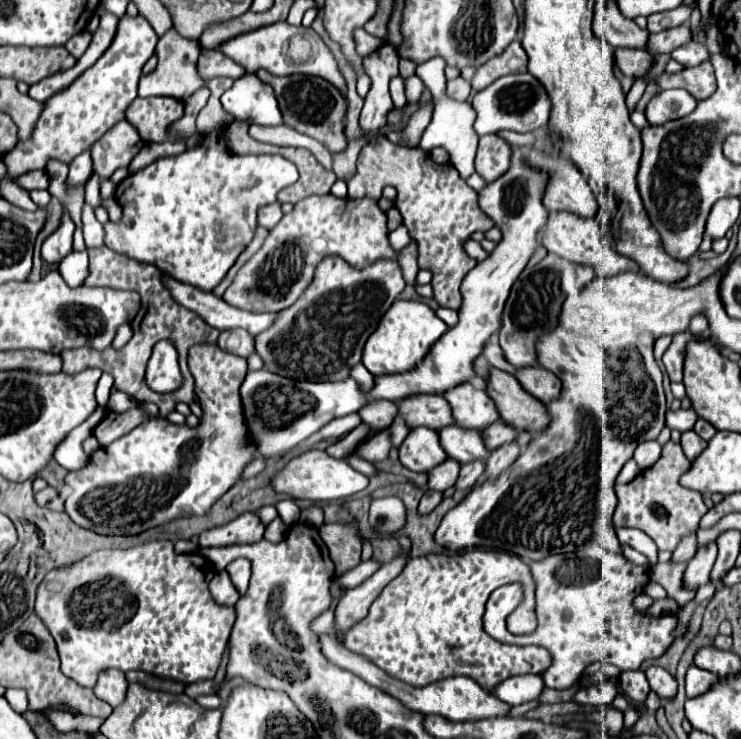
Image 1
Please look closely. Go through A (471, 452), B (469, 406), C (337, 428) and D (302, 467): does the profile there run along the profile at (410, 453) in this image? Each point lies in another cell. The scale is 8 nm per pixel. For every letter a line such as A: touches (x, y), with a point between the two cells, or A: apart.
A: touches (441, 446)
B: apart
C: apart
D: apart

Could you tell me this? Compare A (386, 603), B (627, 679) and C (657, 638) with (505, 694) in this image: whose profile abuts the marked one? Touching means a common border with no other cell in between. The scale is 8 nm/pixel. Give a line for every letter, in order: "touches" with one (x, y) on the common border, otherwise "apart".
A: touches (514, 675)
B: apart
C: touches (543, 680)

